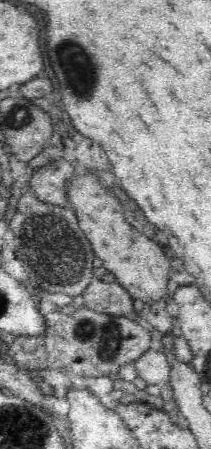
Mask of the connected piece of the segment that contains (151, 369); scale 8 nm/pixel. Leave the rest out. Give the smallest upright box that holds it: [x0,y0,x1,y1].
[134,349,189,429]

